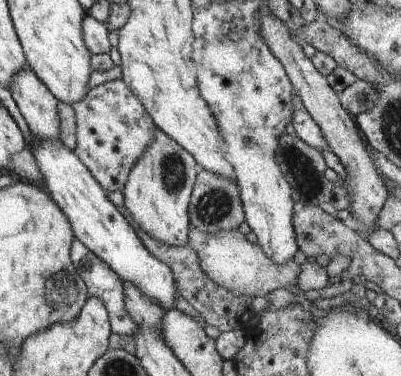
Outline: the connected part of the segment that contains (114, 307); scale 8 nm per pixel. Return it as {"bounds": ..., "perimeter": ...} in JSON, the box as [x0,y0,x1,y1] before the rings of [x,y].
{"bounds":[71,238,135,335],"perimeter":[[[77,238],[71,245],[71,260],[86,284],[88,294],[103,300],[108,310],[110,327],[119,335],[135,334],[135,322],[125,308],[123,285],[117,273]]]}

